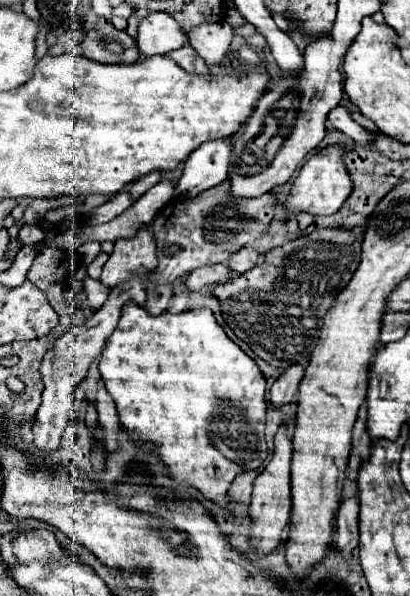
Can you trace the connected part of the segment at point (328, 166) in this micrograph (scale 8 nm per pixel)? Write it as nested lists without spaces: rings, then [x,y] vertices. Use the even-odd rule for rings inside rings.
[[[330,145],[324,147],[322,151],[314,153],[300,169],[298,177],[292,183],[290,195],[284,201],[284,209],[286,209],[286,219],[298,217],[300,213],[310,213],[310,215],[334,215],[340,205],[348,199],[350,191],[352,191],[352,181],[350,175],[344,167],[344,163],[340,161],[344,155],[344,147],[342,145]]]

